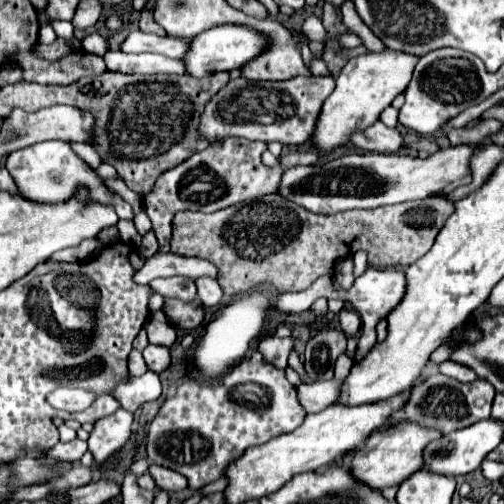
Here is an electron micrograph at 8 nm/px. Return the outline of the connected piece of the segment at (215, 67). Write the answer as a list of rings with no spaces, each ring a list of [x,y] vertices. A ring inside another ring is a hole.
[[[217,25],[193,37],[191,51],[185,55],[183,63],[187,67],[187,75],[205,77],[219,71],[241,69],[245,63],[257,59],[257,55],[263,55],[267,49],[269,49],[269,35],[263,31],[245,25]]]

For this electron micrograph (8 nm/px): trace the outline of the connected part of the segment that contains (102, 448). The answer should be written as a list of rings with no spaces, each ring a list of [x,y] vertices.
[[[117,409],[109,417],[103,417],[95,423],[87,441],[95,461],[107,459],[113,451],[127,443],[127,439],[131,437],[131,423],[133,415],[123,409]]]

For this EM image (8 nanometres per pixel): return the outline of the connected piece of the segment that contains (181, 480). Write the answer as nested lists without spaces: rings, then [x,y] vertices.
[[[151,465],[149,473],[155,479],[159,489],[165,489],[165,491],[183,491],[187,487],[187,479],[183,475],[177,475],[171,469],[165,469],[165,467],[159,467],[159,465]]]

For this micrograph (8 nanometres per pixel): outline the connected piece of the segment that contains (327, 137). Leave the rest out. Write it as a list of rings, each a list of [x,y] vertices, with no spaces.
[[[387,47],[379,53],[365,51],[363,55],[351,57],[337,77],[335,91],[323,103],[323,109],[317,121],[317,131],[313,133],[313,147],[321,153],[341,147],[349,143],[349,135],[353,131],[373,125],[379,119],[381,111],[389,107],[399,93],[405,91],[413,75],[413,67],[417,65],[417,59],[419,57],[415,55],[393,51]]]

